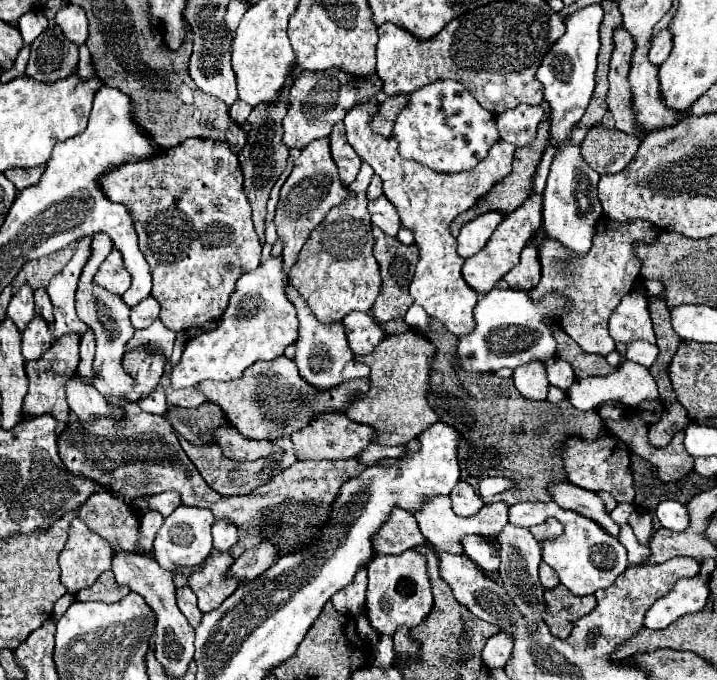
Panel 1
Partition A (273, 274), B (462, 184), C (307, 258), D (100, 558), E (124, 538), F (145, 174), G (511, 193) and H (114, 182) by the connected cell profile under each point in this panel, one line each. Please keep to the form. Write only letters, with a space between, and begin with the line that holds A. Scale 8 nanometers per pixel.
A
B
C
D
E
F H
G

